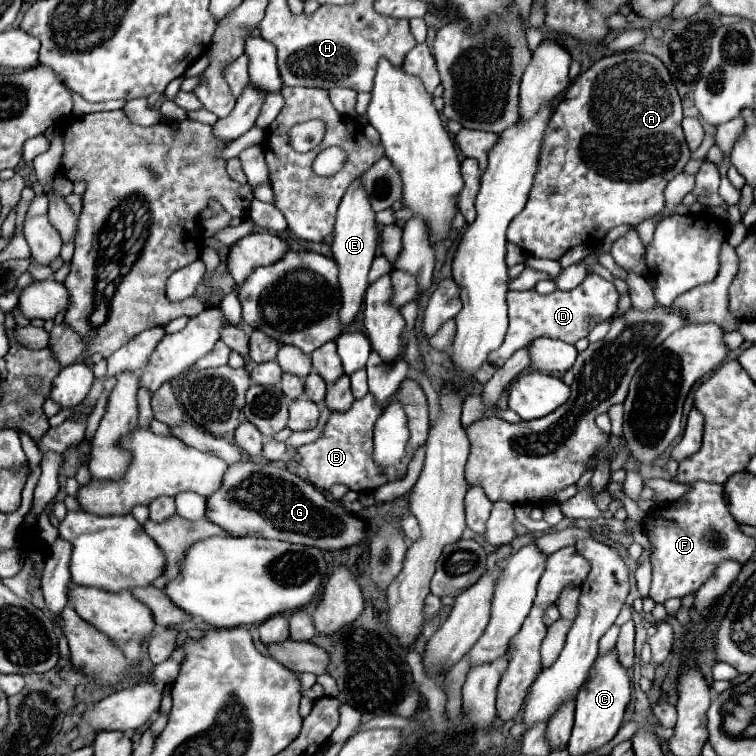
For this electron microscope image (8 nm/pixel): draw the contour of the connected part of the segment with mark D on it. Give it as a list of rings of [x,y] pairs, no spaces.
[[[590,274],[580,286],[576,286],[574,290],[568,290],[568,292],[556,290],[556,292],[544,296],[544,294],[534,292],[534,290],[528,290],[528,292],[512,292],[510,290],[508,292],[508,318],[510,318],[510,324],[508,324],[504,344],[498,350],[490,352],[486,364],[478,370],[476,380],[478,382],[488,382],[494,376],[494,372],[498,368],[502,368],[502,364],[516,350],[532,344],[538,336],[558,338],[558,340],[568,342],[568,344],[574,344],[580,338],[586,338],[588,332],[596,324],[600,324],[602,320],[610,318],[616,312],[616,306],[618,306],[618,292],[616,292],[614,284],[604,280],[598,274]]]

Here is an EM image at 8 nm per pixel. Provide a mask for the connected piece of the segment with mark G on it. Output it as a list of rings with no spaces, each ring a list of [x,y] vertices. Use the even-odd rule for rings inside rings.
[[[238,462],[228,466],[222,488],[206,498],[206,520],[224,528],[232,538],[262,536],[320,550],[342,550],[358,544],[364,536],[364,522],[358,516],[348,514],[322,490],[276,464]]]

